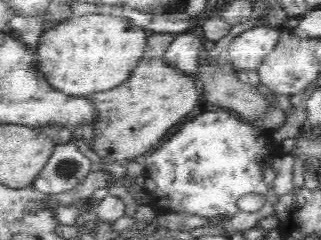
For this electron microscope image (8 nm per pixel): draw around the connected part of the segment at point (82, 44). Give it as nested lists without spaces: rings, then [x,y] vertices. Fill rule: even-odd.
[[[85,16],[41,35],[36,59],[47,85],[74,99],[90,100],[98,93],[118,89],[144,60],[149,35],[130,21],[103,16]]]

